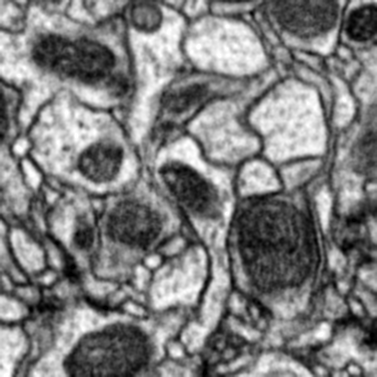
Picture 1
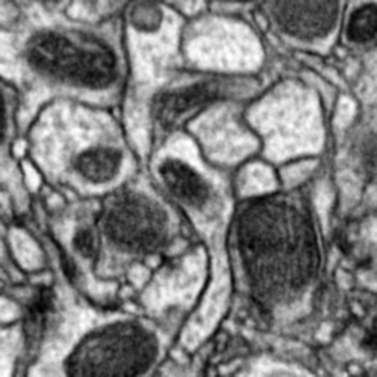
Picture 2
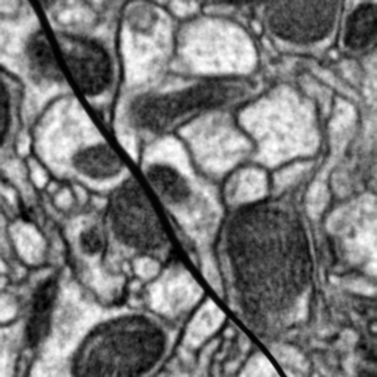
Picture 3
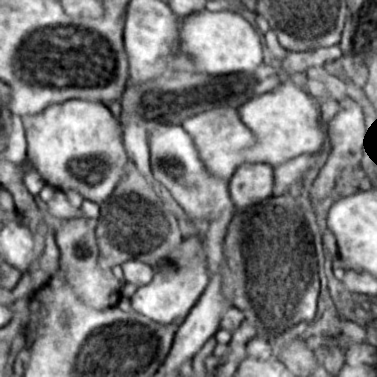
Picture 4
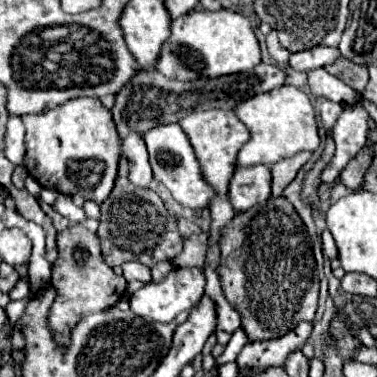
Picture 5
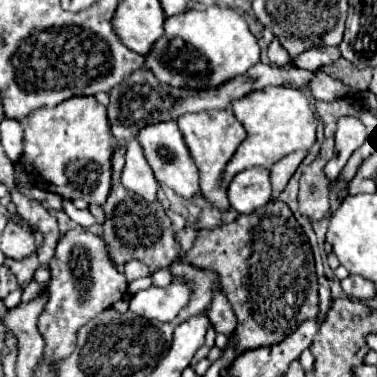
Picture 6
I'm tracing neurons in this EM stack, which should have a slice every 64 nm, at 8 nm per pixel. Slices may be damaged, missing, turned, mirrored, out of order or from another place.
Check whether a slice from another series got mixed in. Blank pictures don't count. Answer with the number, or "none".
none

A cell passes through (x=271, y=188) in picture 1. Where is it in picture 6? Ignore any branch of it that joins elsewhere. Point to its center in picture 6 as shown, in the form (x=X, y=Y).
(x=250, y=188)

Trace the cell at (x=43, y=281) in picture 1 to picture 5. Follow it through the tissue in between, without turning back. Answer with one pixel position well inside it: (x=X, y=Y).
(x=22, y=291)

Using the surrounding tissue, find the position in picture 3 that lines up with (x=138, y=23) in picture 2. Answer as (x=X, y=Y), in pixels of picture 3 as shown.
(x=133, y=26)

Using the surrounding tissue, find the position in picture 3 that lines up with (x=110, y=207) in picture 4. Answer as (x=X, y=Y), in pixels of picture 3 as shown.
(x=119, y=200)

